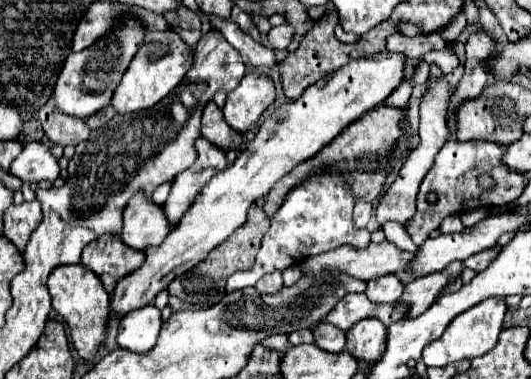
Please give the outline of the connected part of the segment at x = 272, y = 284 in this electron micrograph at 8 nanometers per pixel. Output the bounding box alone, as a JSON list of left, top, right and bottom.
[254,272,282,294]

